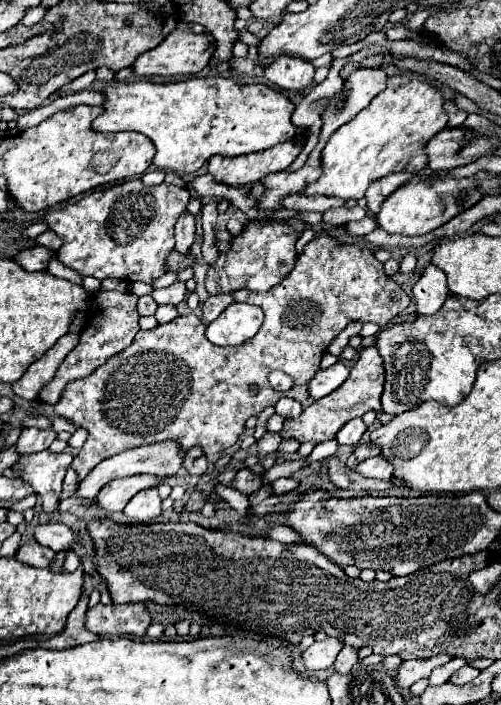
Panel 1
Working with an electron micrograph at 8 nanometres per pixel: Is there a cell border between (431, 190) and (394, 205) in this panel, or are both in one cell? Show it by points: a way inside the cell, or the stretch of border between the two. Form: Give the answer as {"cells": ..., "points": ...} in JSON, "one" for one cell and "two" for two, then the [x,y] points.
{"cells":"one","points":[[410,201]]}

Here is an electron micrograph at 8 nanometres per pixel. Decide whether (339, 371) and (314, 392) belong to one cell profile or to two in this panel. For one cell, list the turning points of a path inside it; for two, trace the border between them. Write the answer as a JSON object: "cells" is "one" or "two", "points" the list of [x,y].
{"cells":"one","points":[[321,390]]}

